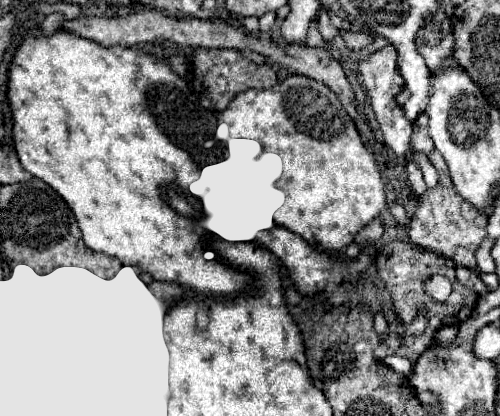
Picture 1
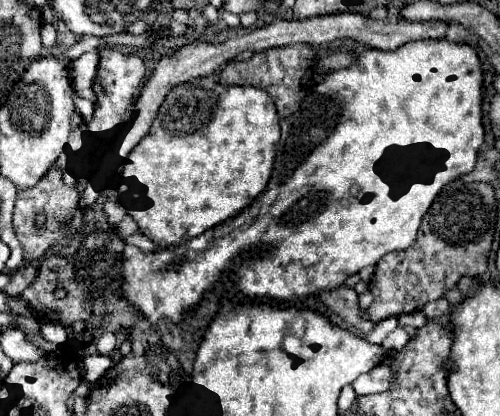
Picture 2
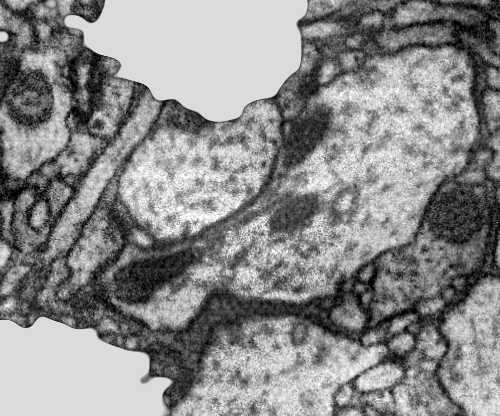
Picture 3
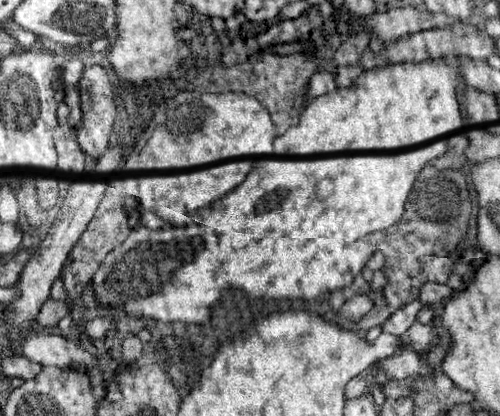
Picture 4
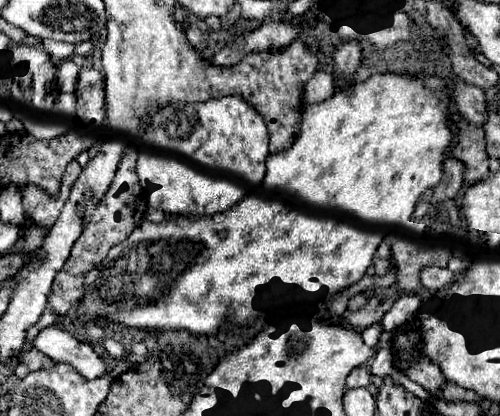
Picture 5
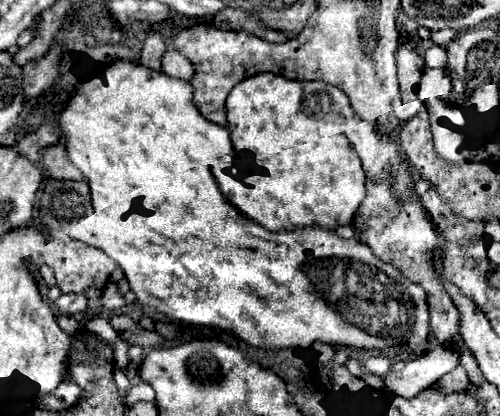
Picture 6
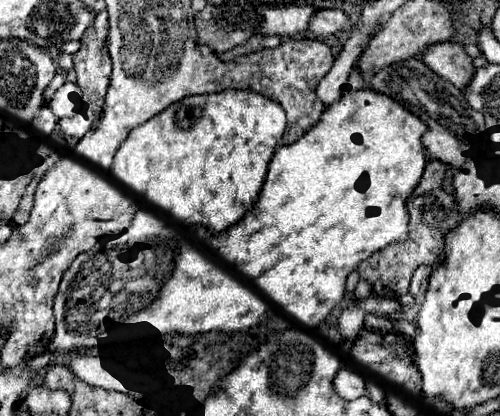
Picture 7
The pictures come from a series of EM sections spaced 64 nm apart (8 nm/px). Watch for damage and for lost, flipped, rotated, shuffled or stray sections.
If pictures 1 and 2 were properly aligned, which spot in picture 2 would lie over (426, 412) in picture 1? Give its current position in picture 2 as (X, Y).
(73, 412)

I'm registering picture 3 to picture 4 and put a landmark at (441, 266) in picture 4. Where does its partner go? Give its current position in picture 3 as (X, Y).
(430, 278)

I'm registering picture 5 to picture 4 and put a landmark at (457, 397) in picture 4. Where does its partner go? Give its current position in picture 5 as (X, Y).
(458, 399)

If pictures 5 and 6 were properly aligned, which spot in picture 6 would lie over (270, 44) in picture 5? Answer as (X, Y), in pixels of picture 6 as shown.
(228, 25)

